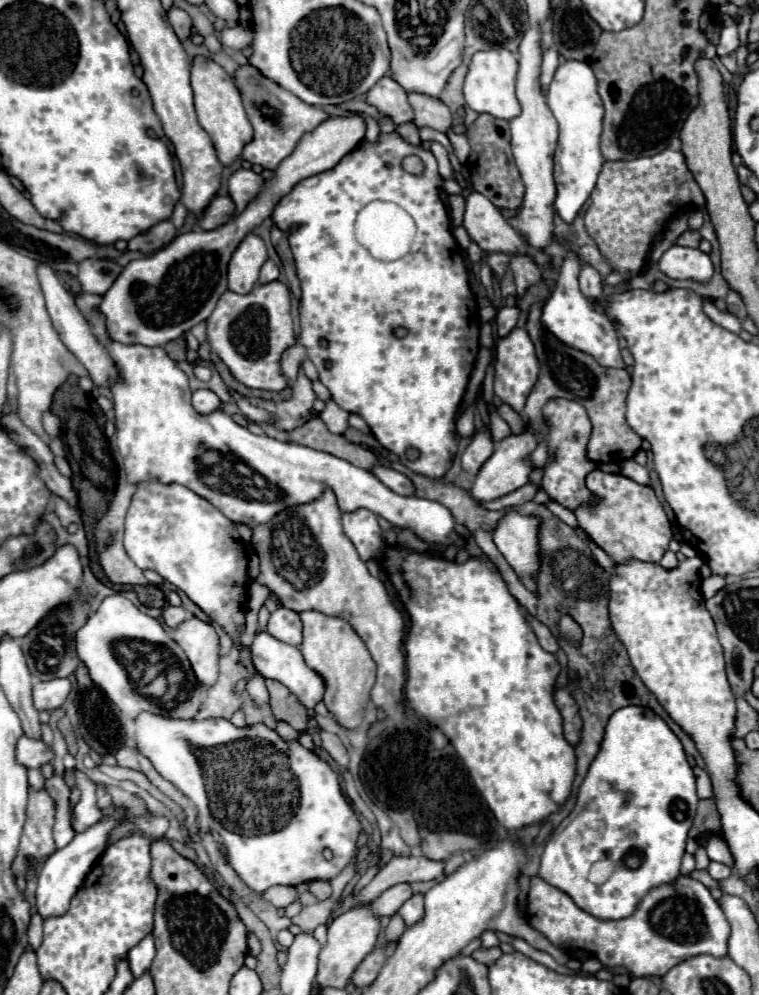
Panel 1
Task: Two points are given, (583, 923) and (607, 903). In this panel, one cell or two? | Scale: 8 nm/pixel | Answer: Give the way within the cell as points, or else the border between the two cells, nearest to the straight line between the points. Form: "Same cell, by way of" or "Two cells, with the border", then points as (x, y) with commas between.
Two cells, with the border (562, 890), (562, 892), (566, 892), (574, 900), (578, 908), (600, 920), (621, 920), (632, 916), (638, 904), (646, 896)

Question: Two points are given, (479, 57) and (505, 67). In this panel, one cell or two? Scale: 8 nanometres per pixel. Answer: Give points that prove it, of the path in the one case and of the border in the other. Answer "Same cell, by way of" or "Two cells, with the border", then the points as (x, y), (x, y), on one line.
Same cell, by way of (483, 71)

